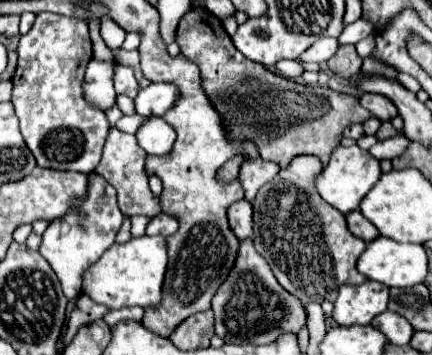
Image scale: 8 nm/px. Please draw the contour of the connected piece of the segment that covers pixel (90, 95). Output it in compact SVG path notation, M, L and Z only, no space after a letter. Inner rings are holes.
M92 59L86 67L86 75L84 75L84 99L88 101L88 105L100 109L100 111L108 111L114 107L116 101L116 91L112 85L112 75L114 75L114 63L102 63Z

